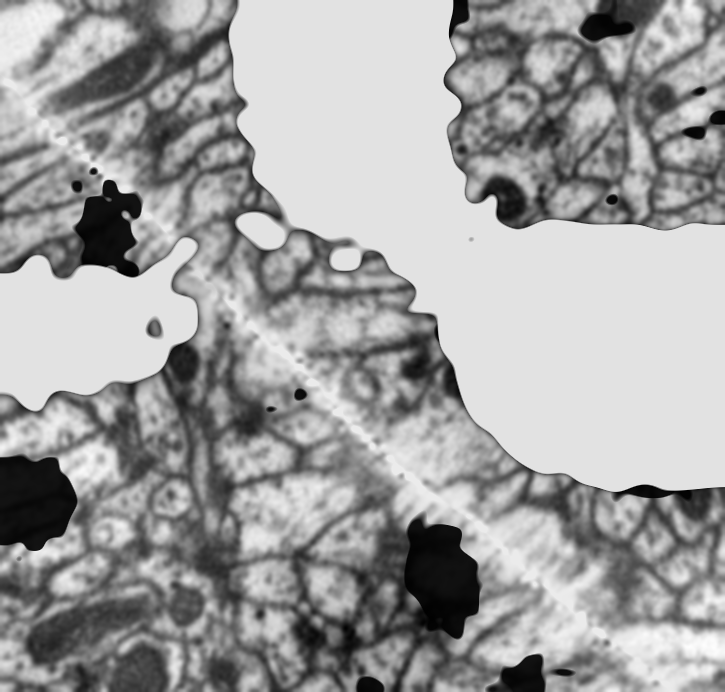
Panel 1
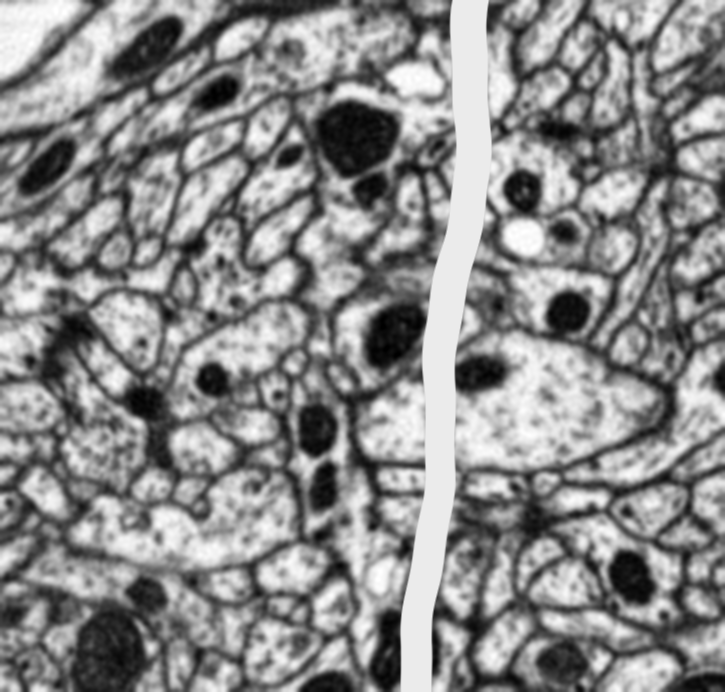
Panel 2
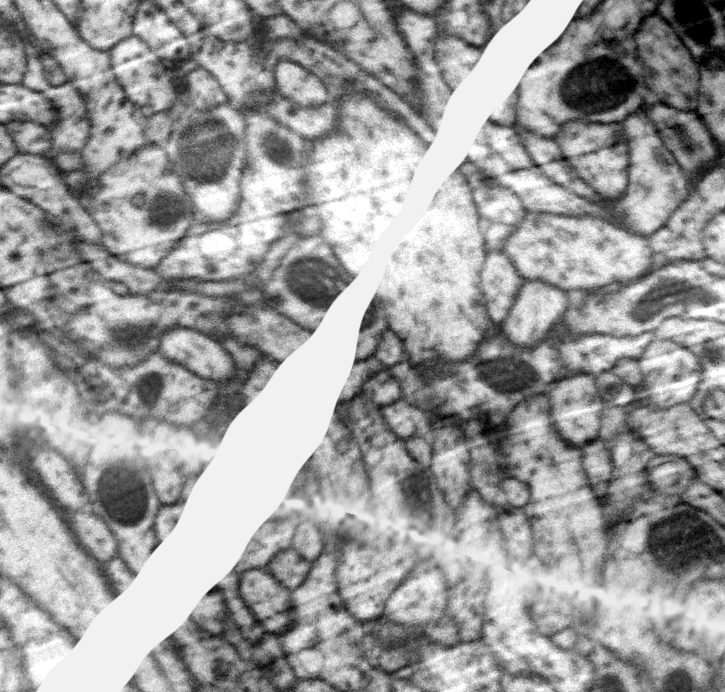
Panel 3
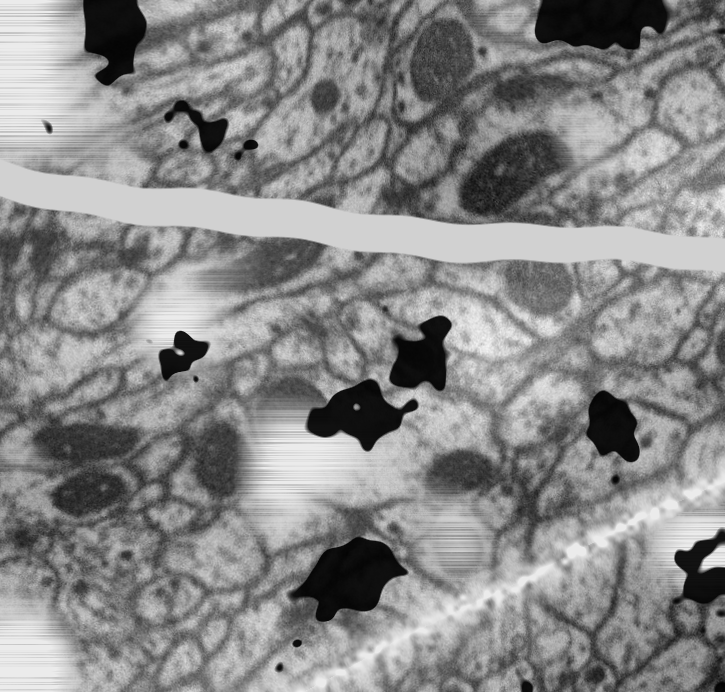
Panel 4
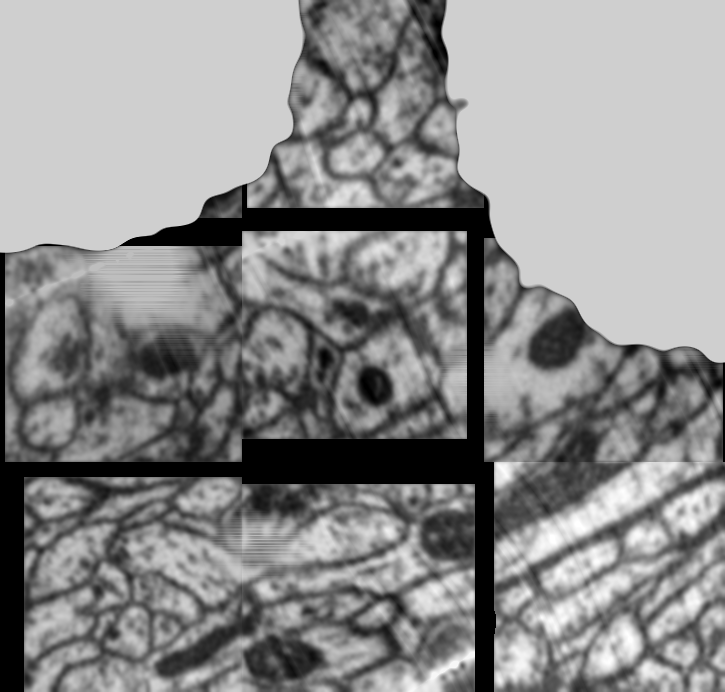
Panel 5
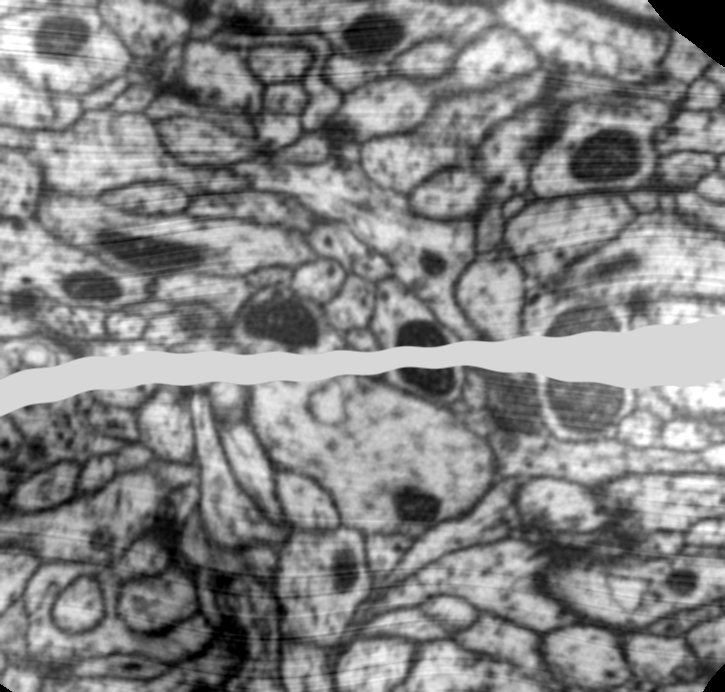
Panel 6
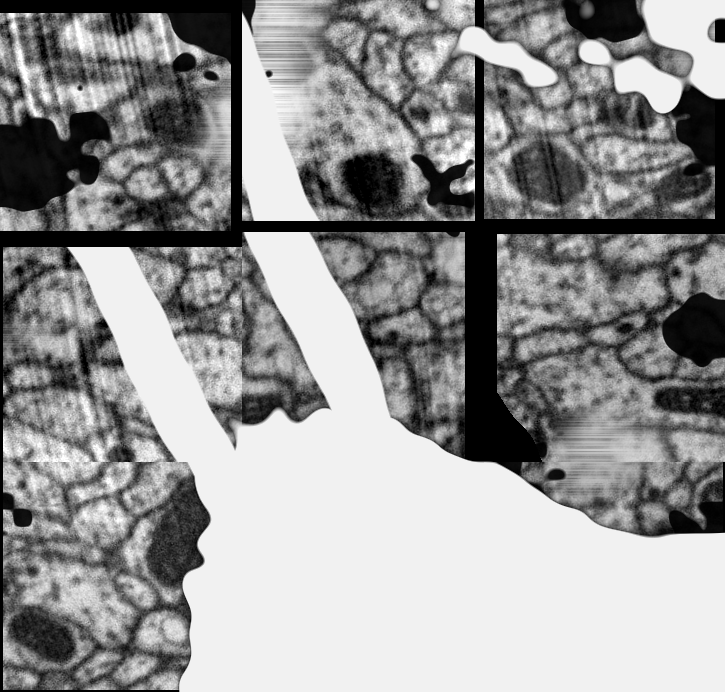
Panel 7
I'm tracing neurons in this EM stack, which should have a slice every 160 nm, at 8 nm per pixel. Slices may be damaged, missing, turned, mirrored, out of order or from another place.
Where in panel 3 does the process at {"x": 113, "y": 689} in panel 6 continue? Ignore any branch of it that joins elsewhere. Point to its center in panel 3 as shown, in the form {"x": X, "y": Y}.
{"x": 681, "y": 287}

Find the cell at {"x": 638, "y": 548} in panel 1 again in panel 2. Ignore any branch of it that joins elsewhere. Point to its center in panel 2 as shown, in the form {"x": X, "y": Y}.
{"x": 687, "y": 535}

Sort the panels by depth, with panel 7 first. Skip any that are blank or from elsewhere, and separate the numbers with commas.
7, 5, 4, 6, 3, 2, 1

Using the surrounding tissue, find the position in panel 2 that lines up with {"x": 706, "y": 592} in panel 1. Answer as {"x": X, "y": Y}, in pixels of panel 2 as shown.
{"x": 714, "y": 593}

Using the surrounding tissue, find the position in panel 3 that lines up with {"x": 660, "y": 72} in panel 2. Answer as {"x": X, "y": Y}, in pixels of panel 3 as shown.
{"x": 35, "y": 55}

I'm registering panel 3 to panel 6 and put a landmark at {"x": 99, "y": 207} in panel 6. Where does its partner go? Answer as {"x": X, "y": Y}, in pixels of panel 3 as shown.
{"x": 444, "y": 631}

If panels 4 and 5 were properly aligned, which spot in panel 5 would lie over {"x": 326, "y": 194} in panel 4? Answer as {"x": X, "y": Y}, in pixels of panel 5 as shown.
{"x": 571, "y": 458}

